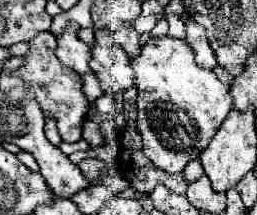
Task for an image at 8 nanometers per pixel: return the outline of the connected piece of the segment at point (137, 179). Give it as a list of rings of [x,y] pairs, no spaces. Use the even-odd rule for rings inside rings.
[[[125,104],[123,108],[127,114],[127,124],[121,136],[121,176],[141,194],[151,194],[157,184],[165,184],[169,190],[185,194],[189,182],[183,172],[167,174],[145,160],[145,154],[141,152],[141,132],[135,126],[135,112],[131,108],[133,104]]]

